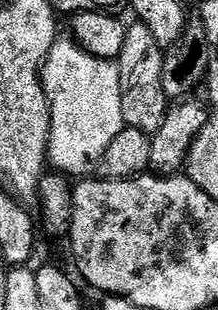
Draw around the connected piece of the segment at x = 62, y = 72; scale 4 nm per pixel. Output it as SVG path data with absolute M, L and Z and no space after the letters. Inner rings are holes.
M71 36L57 37L44 61L42 71L44 91L52 113L52 127L48 141L48 162L53 171L84 180L97 173L106 148L117 145L120 133L126 130L122 116L122 95L119 87L119 68L115 61L95 58L76 43Z

